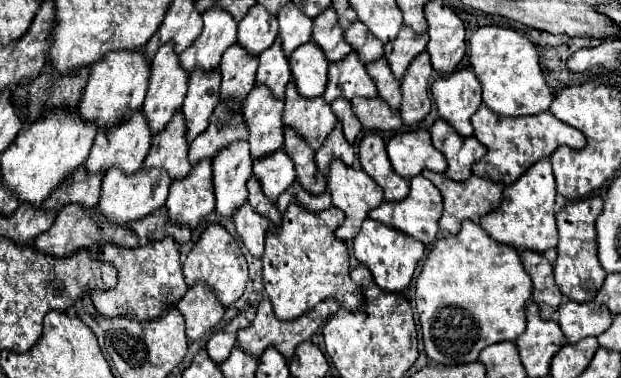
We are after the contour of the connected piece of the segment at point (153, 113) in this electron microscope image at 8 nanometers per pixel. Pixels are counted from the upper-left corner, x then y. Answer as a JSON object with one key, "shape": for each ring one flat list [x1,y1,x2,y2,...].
{"shape":[[161,48,151,64,149,90,143,104,143,114,151,134,159,134,181,108,187,80,185,72,181,72,179,56,173,56,173,48]]}

